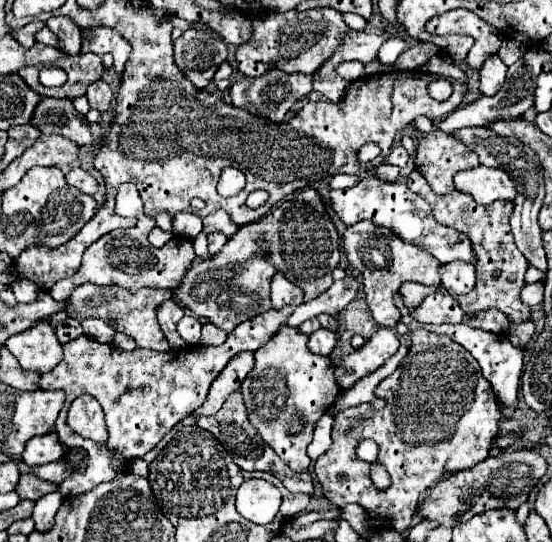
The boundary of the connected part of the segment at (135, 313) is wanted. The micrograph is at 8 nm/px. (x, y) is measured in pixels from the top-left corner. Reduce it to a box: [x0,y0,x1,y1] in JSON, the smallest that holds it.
[65,283,173,351]

